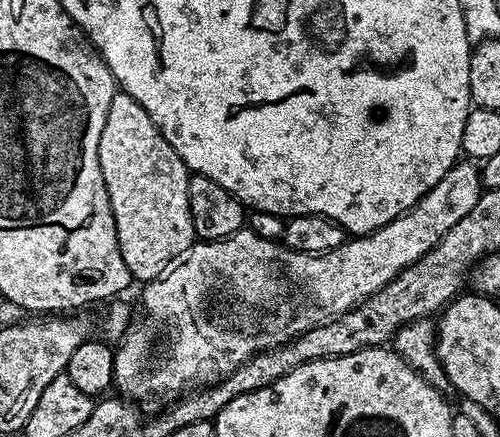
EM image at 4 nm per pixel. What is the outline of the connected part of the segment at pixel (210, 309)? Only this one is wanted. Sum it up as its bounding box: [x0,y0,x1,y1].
[112,161,482,406]

